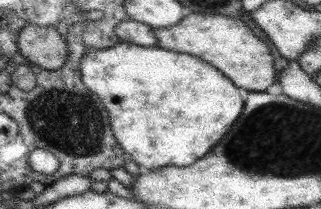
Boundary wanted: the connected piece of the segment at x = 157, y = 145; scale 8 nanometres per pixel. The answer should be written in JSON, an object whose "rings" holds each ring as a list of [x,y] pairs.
{"rings":[[[119,44],[87,50],[79,65],[82,86],[94,93],[106,109],[115,142],[128,159],[145,171],[165,166],[181,168],[201,159],[233,125],[244,103],[239,88],[212,65],[157,46]]]}

